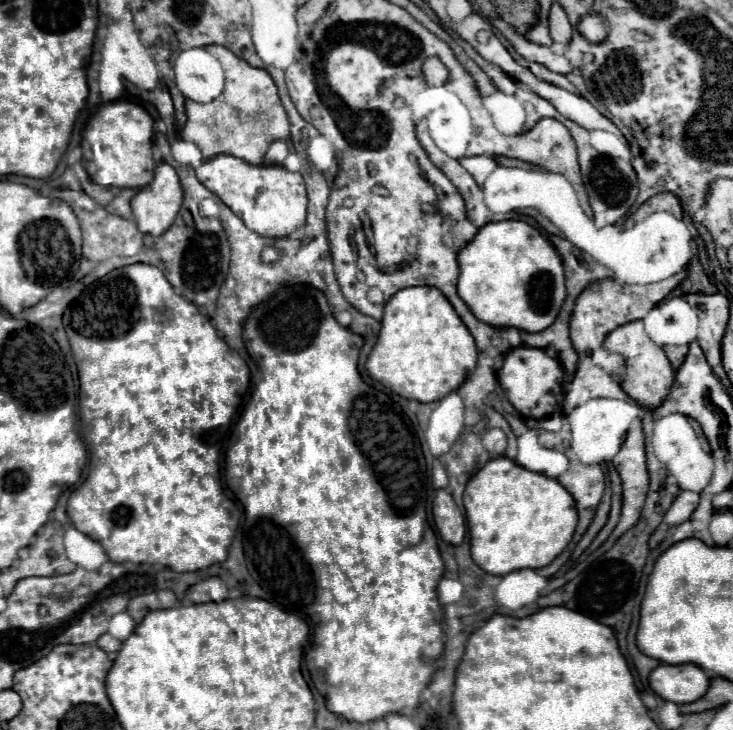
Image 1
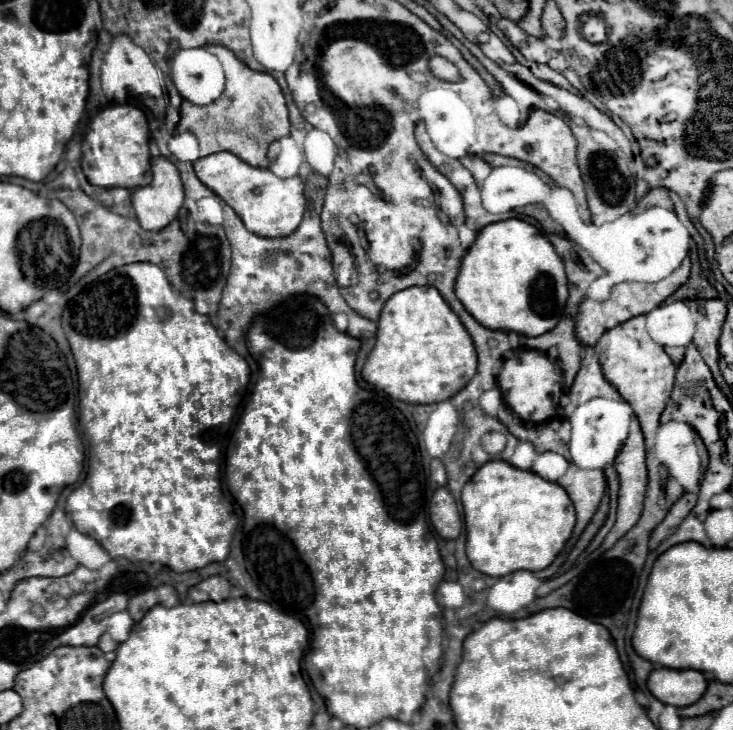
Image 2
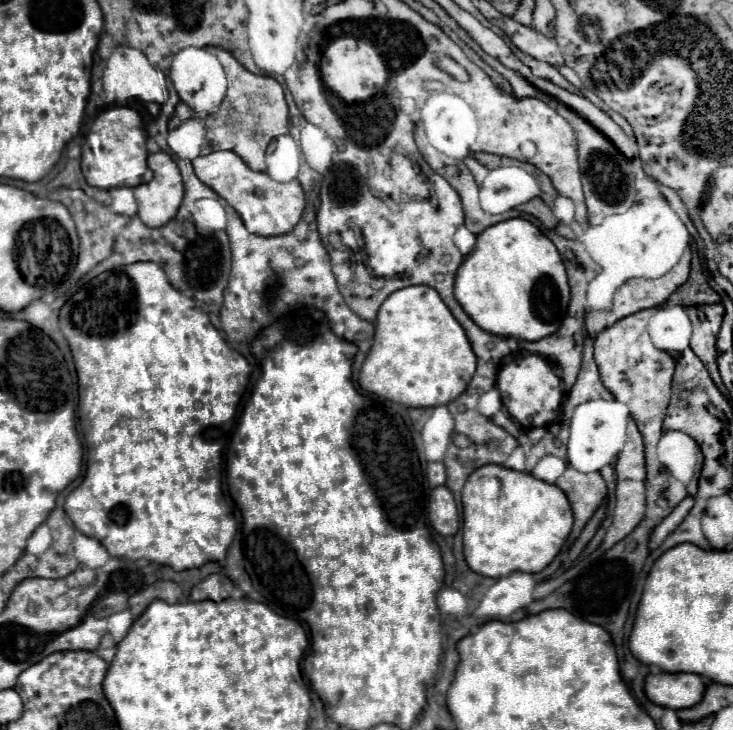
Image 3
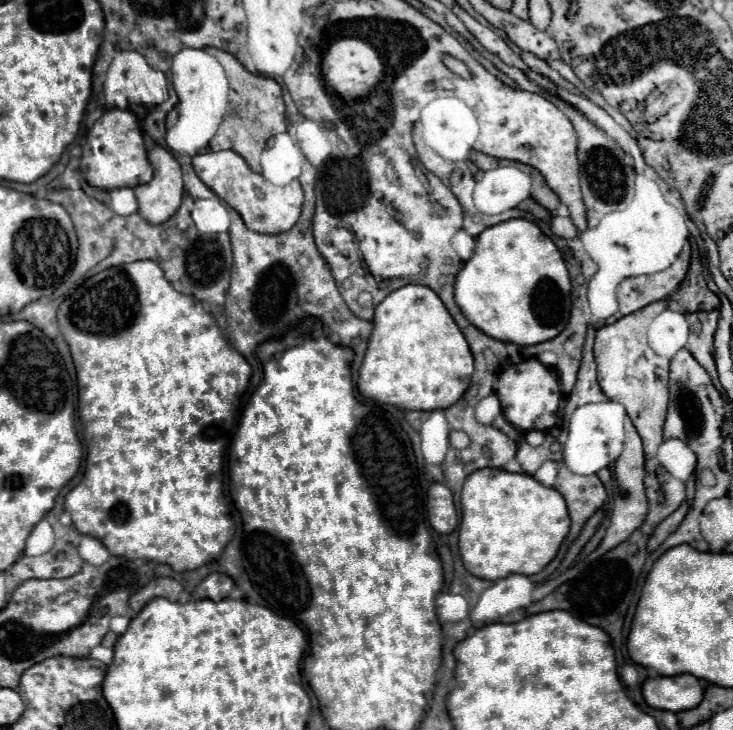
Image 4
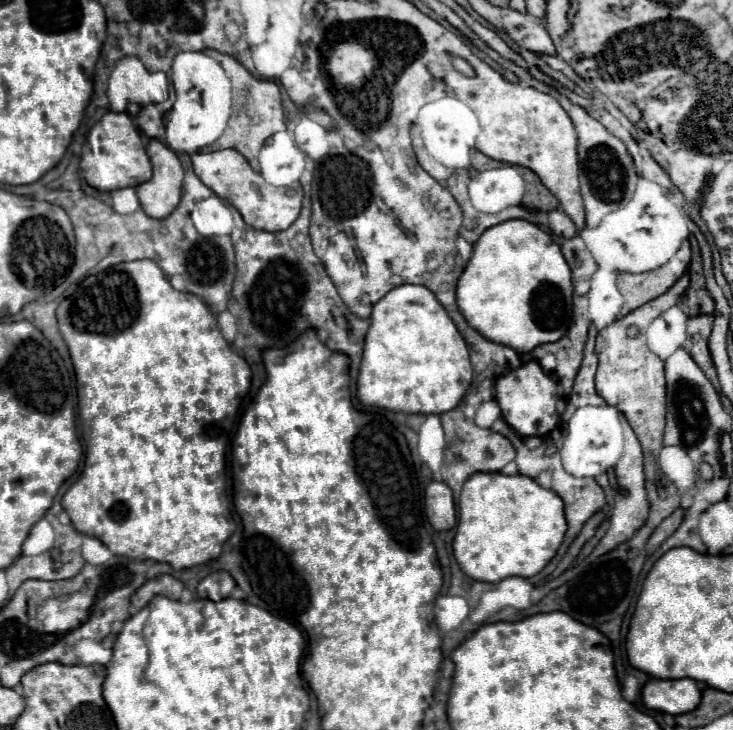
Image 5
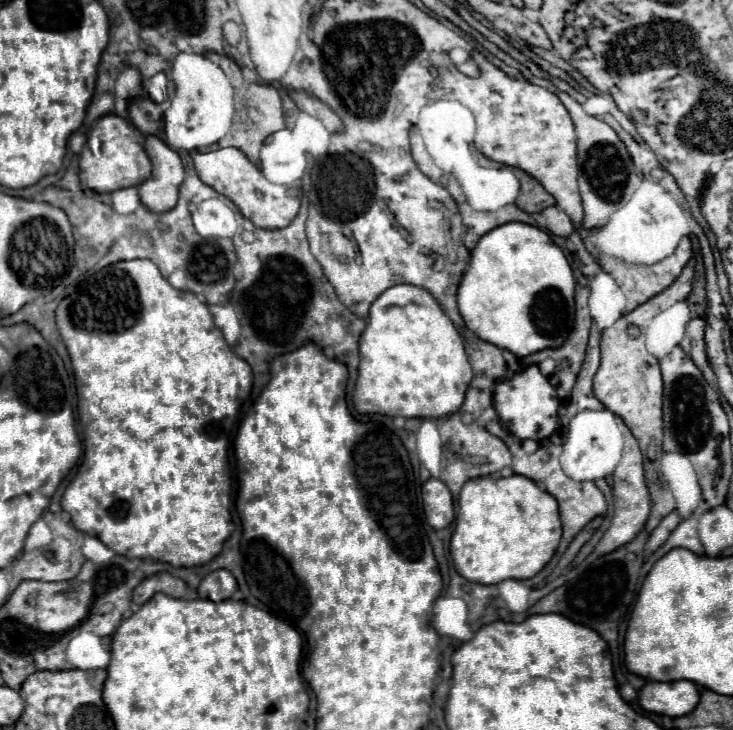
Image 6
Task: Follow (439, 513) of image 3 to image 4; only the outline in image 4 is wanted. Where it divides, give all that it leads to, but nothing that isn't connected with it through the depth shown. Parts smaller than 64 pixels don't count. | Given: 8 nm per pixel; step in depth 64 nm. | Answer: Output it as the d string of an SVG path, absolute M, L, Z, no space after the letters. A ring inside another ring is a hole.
M434 482L428 488L428 502L426 502L426 510L428 510L428 520L430 526L440 532L440 534L450 534L456 524L458 524L458 514L452 502L452 492L448 490L448 486Z

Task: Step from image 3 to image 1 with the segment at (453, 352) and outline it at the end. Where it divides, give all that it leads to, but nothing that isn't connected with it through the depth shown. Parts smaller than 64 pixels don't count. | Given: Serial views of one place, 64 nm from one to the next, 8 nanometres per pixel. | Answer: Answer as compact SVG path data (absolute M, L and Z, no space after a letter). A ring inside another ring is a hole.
M414 286L396 292L386 302L380 336L366 360L366 372L402 398L434 402L458 390L474 374L476 358L472 334L464 328L446 296L434 286Z

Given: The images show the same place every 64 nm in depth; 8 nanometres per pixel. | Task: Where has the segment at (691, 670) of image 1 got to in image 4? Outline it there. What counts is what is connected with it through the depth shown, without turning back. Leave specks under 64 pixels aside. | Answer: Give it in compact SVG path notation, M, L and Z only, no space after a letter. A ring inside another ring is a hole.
M680 674L680 676L656 676L648 678L642 684L642 696L648 706L682 712L688 708L696 708L700 704L704 690L696 676Z

